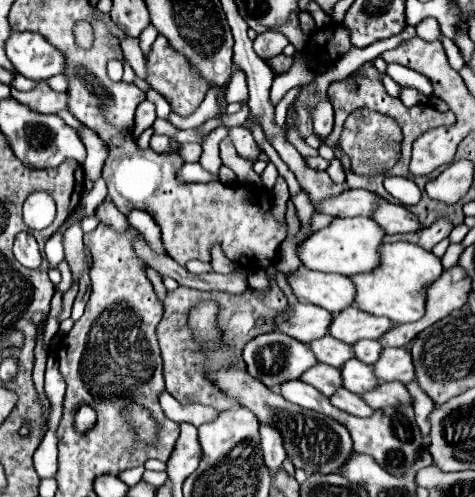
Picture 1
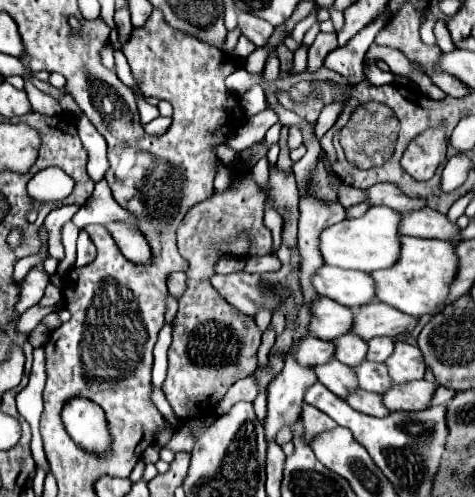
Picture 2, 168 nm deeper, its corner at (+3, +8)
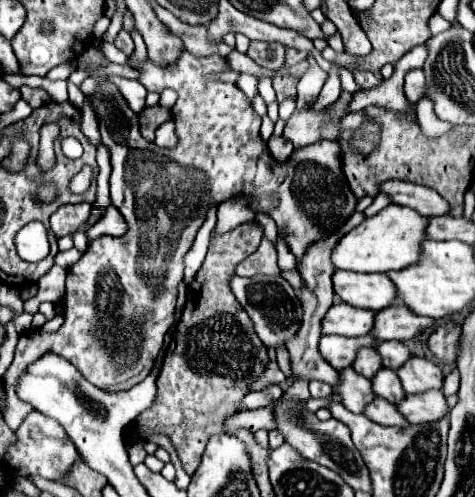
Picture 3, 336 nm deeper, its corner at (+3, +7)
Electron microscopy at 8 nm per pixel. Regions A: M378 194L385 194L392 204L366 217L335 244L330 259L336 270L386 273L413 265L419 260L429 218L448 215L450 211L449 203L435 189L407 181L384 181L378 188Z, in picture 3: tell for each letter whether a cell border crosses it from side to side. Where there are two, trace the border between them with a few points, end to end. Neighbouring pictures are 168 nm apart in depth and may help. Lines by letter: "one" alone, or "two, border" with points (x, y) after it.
A: two, border (392, 204), (409, 206), (428, 218)

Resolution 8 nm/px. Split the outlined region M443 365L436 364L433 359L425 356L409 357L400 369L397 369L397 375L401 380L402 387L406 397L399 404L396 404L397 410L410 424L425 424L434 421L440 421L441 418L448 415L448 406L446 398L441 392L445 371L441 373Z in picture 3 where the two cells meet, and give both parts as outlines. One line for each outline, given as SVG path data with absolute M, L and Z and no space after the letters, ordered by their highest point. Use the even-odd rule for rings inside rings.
M412 355L396 372L405 394L421 394L431 389L441 390L445 376L442 368L443 365L437 365L433 359Z
M431 389L421 394L406 394L397 410L410 424L425 424L440 421L448 415L446 398L440 389Z

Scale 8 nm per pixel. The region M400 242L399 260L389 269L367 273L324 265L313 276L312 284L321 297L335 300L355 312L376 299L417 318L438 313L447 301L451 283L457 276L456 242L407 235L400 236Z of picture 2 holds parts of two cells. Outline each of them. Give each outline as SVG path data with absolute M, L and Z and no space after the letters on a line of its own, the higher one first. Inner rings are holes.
M407 235L400 236L401 254L399 260L391 268L370 272L376 284L376 300L397 310L401 310L405 314L410 314L420 318L424 314L434 315L444 306L450 292L451 283L457 276L459 267L458 255L456 254L456 242L445 241L428 238L409 237Z
M324 265L315 273L313 286L321 297L360 310L376 299L376 284L370 273Z

